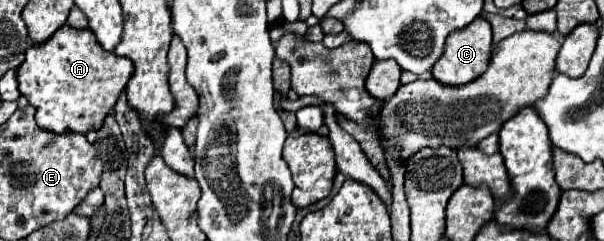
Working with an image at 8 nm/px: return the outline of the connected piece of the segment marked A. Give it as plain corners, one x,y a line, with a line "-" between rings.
62,25
48,41
30,45
24,63
16,69
20,93
36,107
36,123
54,133
100,129
132,71
134,65
128,57
104,51
90,29
74,29
70,25

